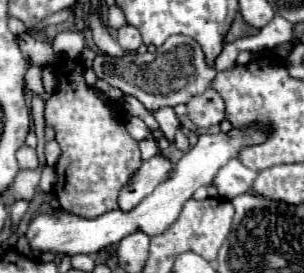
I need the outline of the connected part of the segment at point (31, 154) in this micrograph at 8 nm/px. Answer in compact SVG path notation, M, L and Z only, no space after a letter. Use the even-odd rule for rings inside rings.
M22 146L22 148L16 152L16 160L18 160L20 168L36 168L36 164L38 164L36 150L30 148L30 146Z

